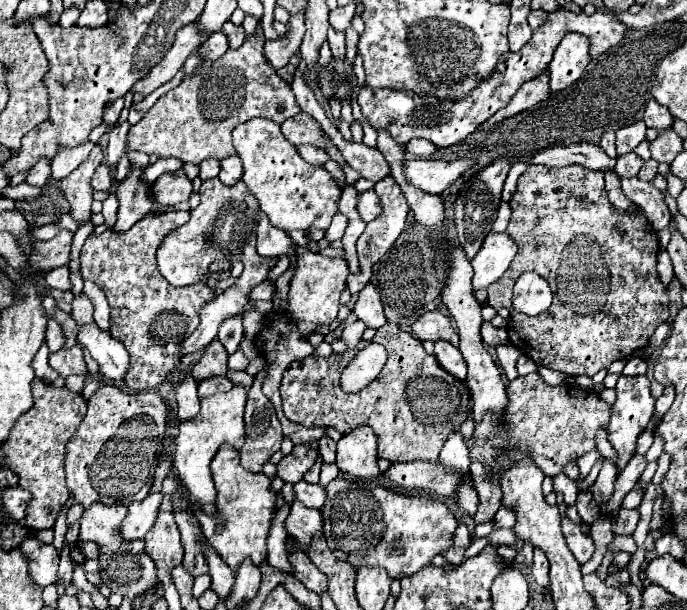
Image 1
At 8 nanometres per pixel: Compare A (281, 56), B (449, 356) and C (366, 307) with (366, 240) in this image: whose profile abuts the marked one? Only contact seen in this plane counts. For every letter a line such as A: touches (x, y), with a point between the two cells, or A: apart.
A: apart
B: apart
C: touches (362, 287)

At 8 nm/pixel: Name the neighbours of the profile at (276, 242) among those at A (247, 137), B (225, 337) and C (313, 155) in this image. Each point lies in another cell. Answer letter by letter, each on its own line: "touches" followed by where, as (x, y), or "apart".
A: touches (272, 223)
B: apart
C: apart

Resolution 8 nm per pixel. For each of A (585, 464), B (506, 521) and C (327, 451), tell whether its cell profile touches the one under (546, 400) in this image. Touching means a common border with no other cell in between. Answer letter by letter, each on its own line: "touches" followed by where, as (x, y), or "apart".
A: touches (585, 453)
B: touches (497, 510)
C: apart

